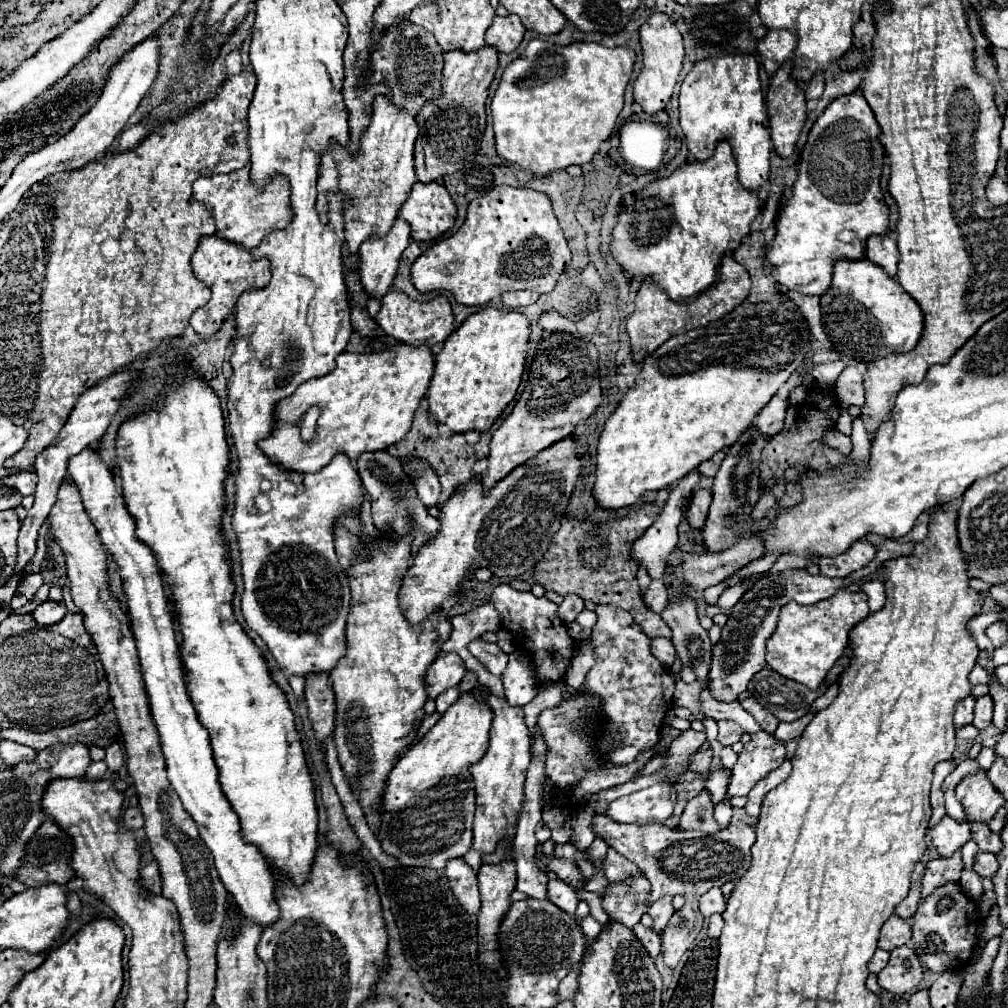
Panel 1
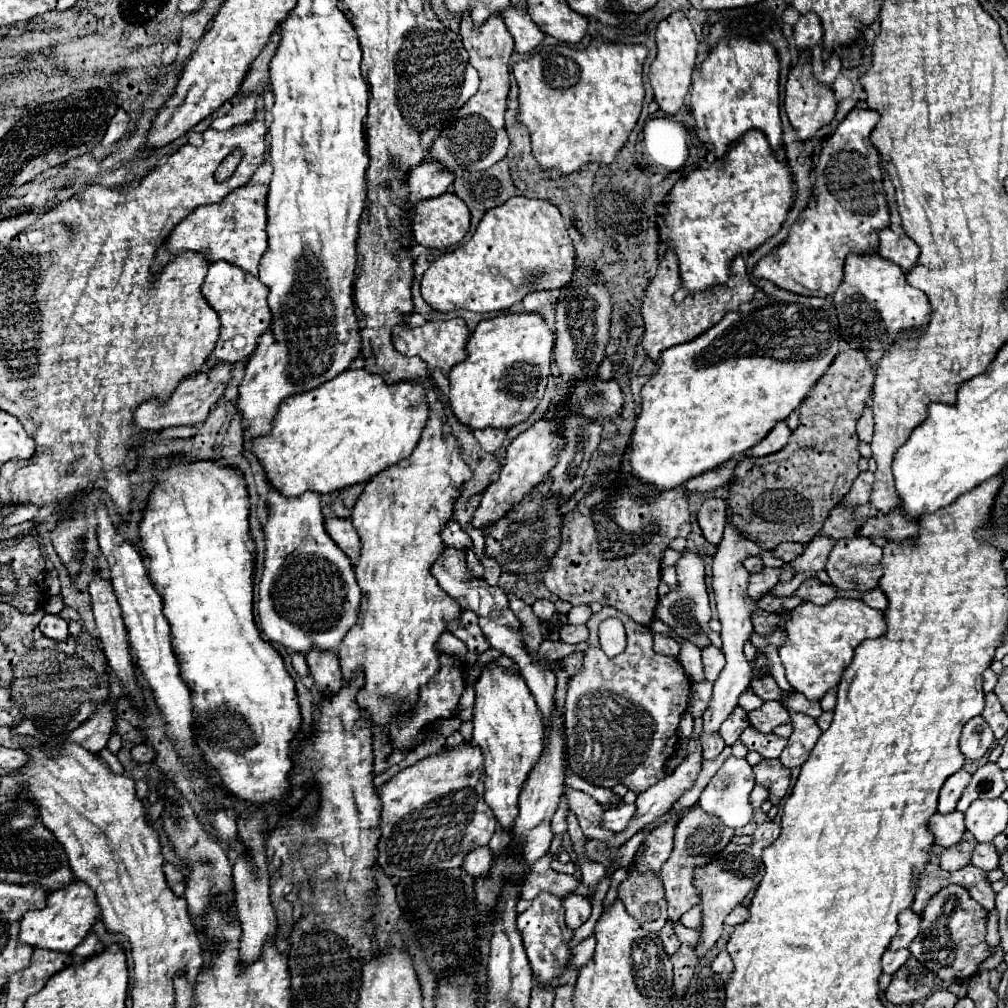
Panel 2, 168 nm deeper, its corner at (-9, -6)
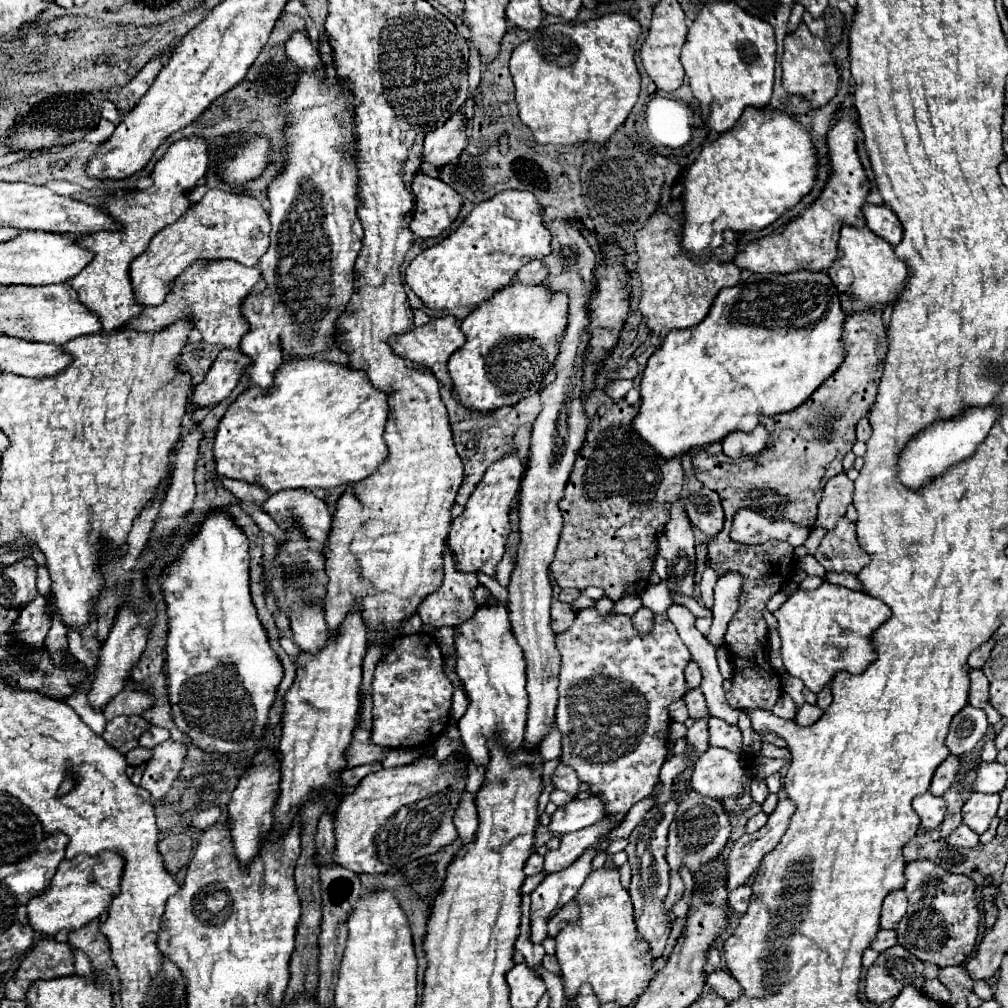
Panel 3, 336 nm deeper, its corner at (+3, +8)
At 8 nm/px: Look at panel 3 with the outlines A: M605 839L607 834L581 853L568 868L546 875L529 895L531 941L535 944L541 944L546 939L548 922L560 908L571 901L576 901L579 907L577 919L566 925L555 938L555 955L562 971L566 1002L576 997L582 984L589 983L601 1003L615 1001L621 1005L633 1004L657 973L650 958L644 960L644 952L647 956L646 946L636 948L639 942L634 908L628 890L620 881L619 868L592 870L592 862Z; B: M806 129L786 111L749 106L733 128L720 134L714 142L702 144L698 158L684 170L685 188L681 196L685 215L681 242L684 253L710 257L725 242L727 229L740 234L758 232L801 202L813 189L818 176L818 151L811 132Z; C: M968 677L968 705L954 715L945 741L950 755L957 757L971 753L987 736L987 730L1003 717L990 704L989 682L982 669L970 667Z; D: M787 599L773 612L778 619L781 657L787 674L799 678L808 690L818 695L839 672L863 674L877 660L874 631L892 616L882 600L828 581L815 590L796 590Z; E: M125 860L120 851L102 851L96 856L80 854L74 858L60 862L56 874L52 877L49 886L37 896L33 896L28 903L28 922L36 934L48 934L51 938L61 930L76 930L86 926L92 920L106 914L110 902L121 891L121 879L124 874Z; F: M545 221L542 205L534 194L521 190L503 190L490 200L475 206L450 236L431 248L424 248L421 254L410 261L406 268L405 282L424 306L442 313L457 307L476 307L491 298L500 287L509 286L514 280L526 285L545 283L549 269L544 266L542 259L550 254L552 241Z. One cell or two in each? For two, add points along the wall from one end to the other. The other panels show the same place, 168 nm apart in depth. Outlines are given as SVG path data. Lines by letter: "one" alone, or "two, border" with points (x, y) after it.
A: two, border (592, 870), (578, 888), (573, 900)
B: one
C: two, border (968, 704), (978, 707), (985, 714), (989, 727)
D: one
E: one
F: two, border (541, 259), (536, 258), (528, 261), (515, 274), (514, 279)

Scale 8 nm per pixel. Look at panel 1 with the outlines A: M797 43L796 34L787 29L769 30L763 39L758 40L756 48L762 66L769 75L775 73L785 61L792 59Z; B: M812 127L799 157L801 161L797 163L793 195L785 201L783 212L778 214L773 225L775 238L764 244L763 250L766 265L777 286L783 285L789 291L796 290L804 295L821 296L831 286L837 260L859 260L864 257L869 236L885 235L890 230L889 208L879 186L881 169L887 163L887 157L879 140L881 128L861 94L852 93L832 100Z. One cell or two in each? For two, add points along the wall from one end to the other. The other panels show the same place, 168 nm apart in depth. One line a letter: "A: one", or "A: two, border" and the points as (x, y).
A: one
B: one

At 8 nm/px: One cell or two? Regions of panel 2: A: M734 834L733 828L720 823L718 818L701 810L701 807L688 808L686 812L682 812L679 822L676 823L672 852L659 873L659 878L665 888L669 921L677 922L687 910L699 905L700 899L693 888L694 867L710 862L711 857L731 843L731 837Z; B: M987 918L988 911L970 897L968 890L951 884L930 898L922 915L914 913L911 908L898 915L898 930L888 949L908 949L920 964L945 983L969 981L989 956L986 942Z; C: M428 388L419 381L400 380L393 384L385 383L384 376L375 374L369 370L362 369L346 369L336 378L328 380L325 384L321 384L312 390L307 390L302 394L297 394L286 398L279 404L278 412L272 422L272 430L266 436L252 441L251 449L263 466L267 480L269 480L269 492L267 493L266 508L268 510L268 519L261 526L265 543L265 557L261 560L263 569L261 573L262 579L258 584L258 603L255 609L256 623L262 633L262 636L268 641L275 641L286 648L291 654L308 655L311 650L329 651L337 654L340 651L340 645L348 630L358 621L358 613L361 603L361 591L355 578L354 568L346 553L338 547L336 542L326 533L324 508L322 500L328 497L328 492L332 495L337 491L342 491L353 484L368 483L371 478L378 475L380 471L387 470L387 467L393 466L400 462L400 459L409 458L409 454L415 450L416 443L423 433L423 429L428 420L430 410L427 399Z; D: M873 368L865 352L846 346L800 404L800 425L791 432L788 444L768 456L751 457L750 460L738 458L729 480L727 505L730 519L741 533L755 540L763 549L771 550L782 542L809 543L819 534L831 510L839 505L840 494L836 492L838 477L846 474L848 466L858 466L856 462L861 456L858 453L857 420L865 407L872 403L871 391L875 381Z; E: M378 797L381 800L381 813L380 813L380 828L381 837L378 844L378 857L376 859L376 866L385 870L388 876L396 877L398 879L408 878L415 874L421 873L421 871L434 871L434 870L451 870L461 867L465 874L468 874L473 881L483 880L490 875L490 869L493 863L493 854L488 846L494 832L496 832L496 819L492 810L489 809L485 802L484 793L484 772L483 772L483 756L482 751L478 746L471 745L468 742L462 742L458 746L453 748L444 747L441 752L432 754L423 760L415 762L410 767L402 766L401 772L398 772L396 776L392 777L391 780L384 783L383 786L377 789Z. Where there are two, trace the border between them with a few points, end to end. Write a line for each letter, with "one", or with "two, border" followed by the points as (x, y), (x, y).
A: one
B: two, border (921, 915), (919, 929), (908, 948)
C: two, border (269, 485), (279, 493), (287, 496), (299, 495), (306, 490), (317, 491), (325, 496)
D: one
E: two, border (487, 845), (472, 849), (463, 858), (461, 866)

